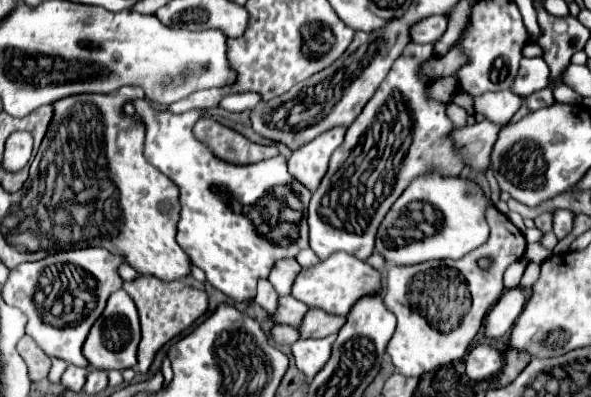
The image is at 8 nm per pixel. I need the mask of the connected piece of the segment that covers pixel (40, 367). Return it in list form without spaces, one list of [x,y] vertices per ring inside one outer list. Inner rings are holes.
[[[25,335],[25,337],[19,341],[17,349],[19,349],[21,357],[25,359],[25,363],[27,363],[27,367],[29,367],[29,379],[31,379],[31,381],[41,381],[41,379],[45,379],[47,373],[49,373],[49,369],[51,369],[51,357],[47,357],[29,335]]]

